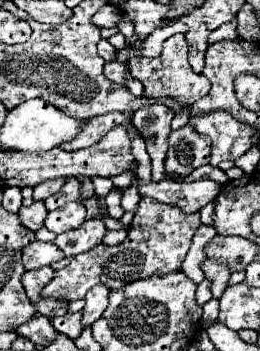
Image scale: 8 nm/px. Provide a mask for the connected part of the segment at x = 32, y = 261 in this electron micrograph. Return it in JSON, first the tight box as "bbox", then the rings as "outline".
{"bbox":[22,242,64,270],"outline":[[[30,242],[24,250],[22,250],[22,264],[26,270],[36,270],[42,266],[48,266],[56,260],[62,260],[64,252],[56,246],[56,244],[46,244],[46,242]]]}

